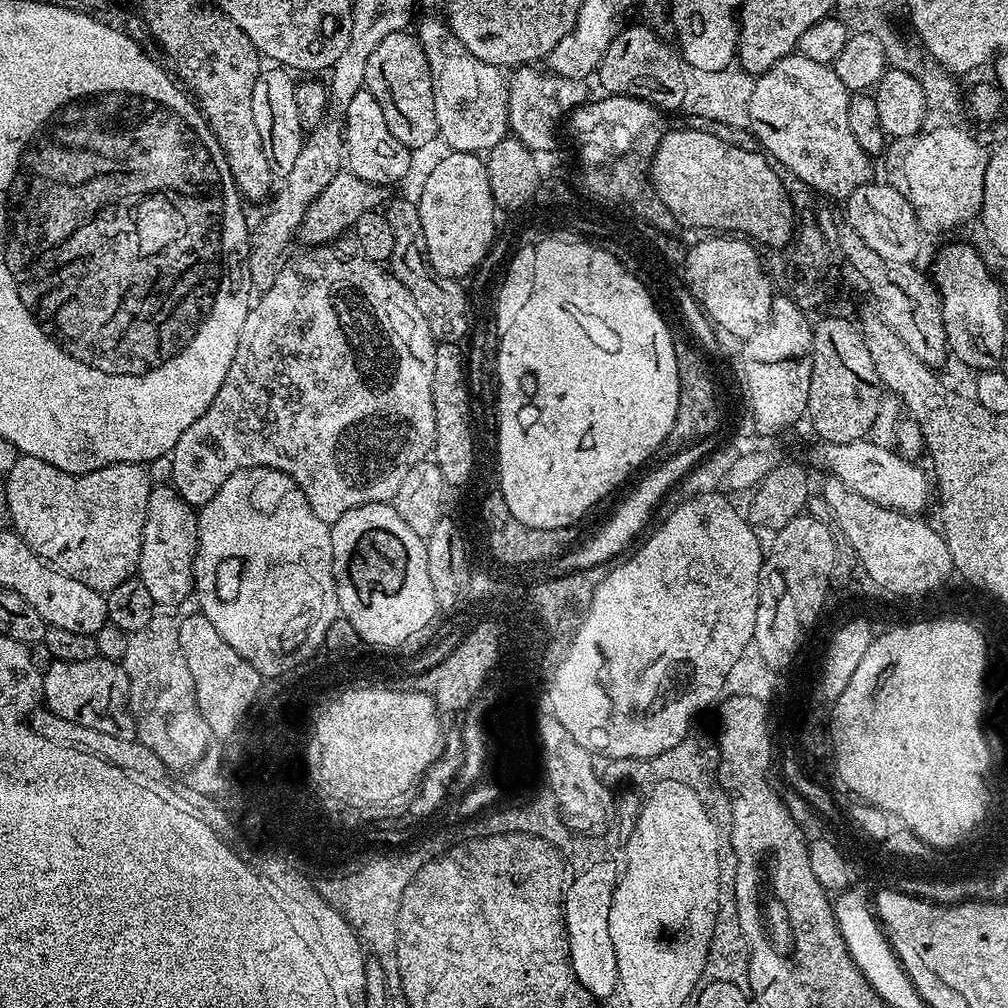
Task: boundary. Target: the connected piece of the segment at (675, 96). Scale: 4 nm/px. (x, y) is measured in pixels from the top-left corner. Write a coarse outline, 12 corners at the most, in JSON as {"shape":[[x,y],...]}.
{"shape":[[643,22],[621,28],[603,91],[683,109],[686,65]]}

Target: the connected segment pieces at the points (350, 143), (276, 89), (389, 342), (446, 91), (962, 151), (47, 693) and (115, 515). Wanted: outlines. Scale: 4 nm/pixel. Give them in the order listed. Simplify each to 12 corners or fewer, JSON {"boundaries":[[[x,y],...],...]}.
{"boundaries":[[[367,88],[342,112],[346,168],[398,183],[413,153]],[[283,66],[254,82],[254,126],[273,173],[286,178],[306,130]],[[324,246],[249,307],[170,484],[331,526],[436,443],[410,290]],[[443,19],[416,35],[441,141],[487,153],[510,130],[508,84]],[[964,128],[886,152],[922,232],[958,230],[984,201],[983,143]],[[53,660],[43,703],[58,718],[136,739],[128,679],[112,660]],[[21,455],[11,527],[110,593],[137,575],[143,464],[67,472]]]}

